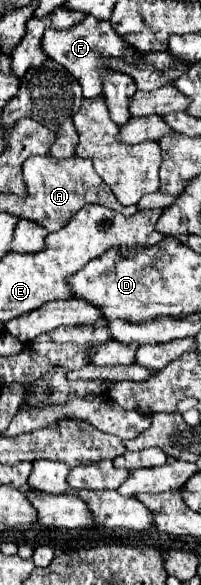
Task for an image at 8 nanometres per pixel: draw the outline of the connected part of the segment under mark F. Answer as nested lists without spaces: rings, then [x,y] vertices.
[[[85,16],[81,22],[77,22],[69,30],[51,30],[51,28],[45,30],[43,52],[47,58],[65,66],[75,76],[75,80],[83,88],[85,98],[101,96],[103,92],[101,72],[105,72],[107,68],[105,64],[101,64],[101,56],[121,56],[125,60],[133,60],[133,56],[137,56],[137,50],[129,48],[129,44],[123,44],[123,40],[117,36],[117,32],[113,32],[109,22],[101,22],[93,16]]]

